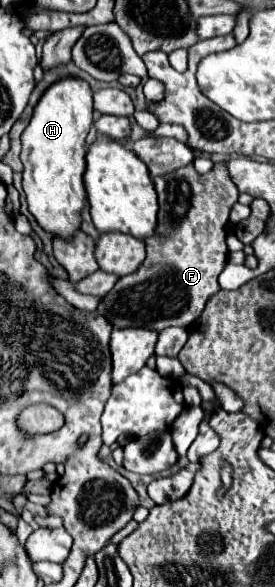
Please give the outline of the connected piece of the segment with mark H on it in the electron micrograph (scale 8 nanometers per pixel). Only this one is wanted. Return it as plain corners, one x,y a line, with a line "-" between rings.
78,76
62,78
50,84
34,106
30,124
22,132
22,164
24,164
24,192
28,210
38,224
52,236
72,238
80,228
80,210
84,206
86,190
82,182
86,134
94,122
92,88

